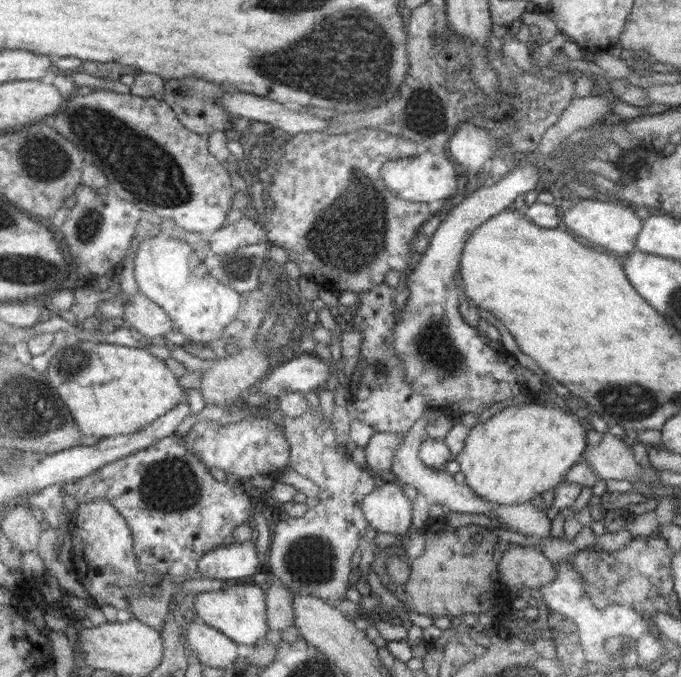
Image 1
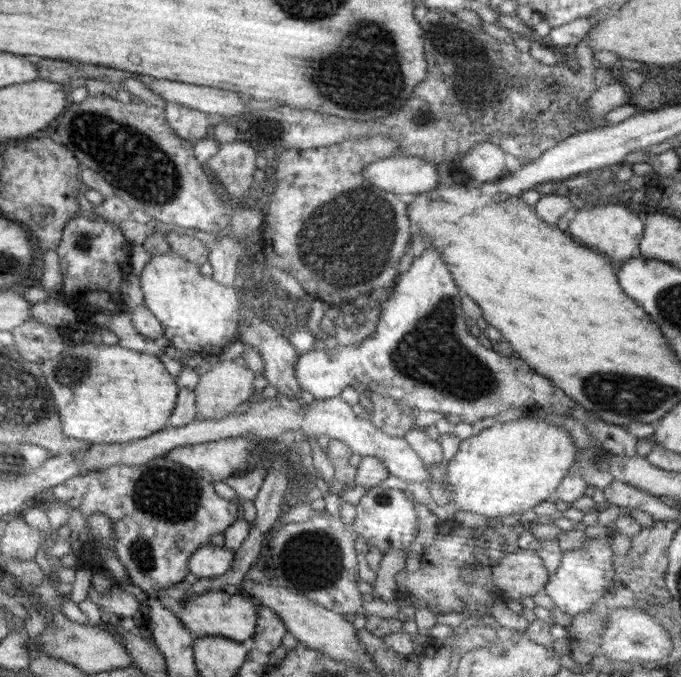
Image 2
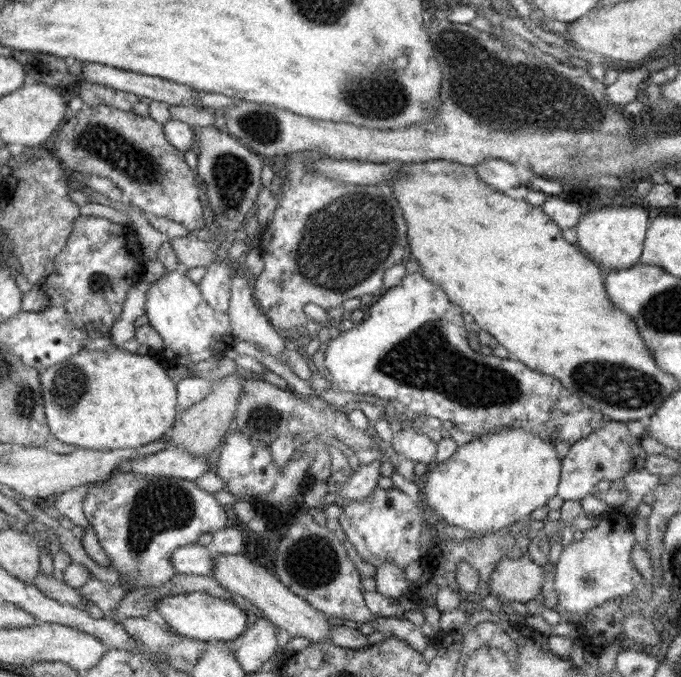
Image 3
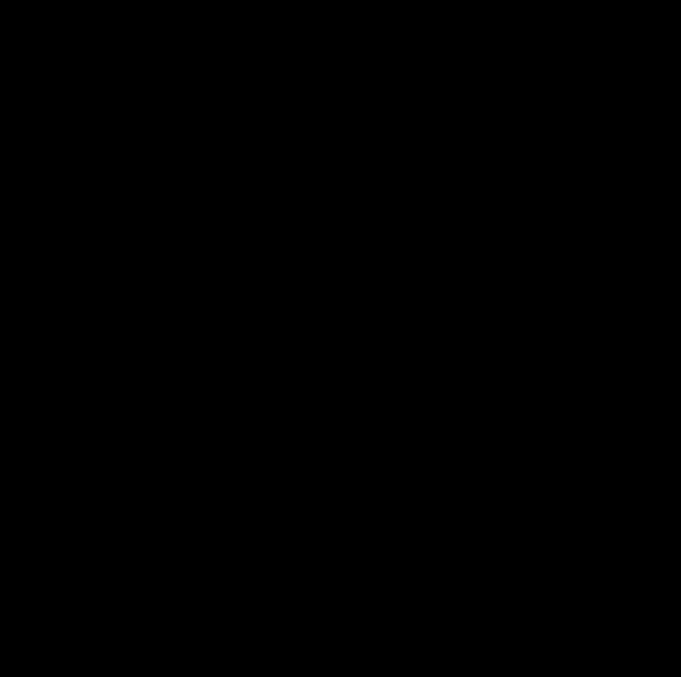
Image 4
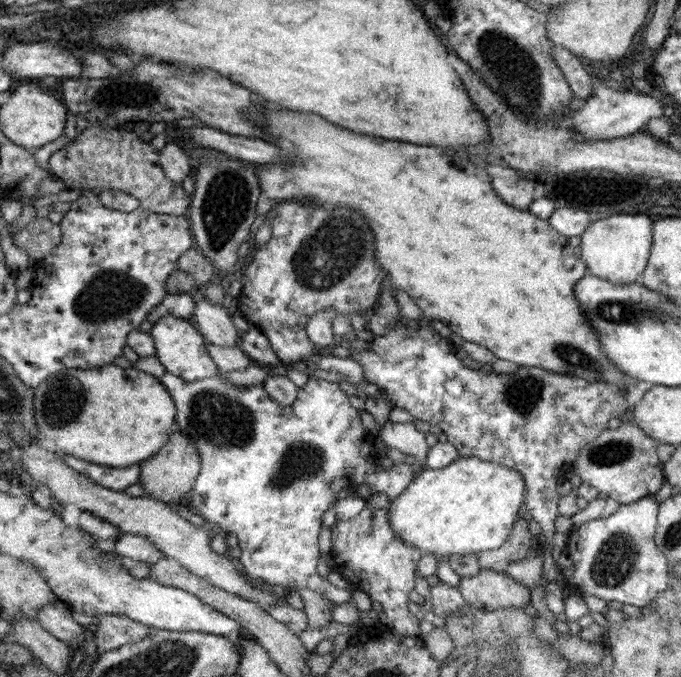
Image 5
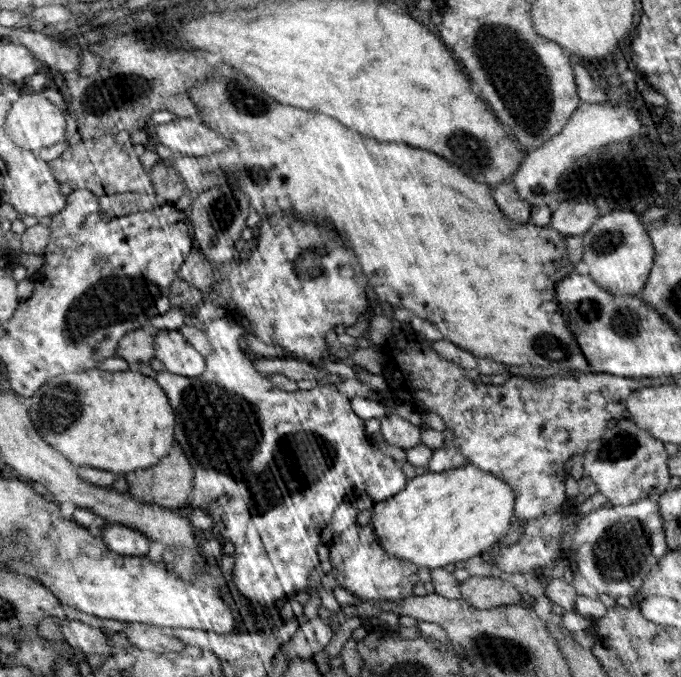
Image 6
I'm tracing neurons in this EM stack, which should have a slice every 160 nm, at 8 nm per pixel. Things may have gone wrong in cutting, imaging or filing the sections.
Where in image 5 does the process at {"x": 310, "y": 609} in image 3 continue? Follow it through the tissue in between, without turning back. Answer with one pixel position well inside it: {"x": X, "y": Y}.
{"x": 167, "y": 530}

